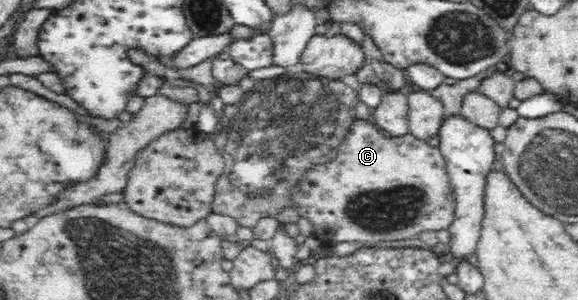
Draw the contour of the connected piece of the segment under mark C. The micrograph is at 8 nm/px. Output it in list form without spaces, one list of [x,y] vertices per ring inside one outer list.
[[[369,116],[368,118],[352,118],[350,126],[347,127],[347,136],[339,144],[335,158],[330,162],[319,163],[318,166],[308,166],[302,172],[302,178],[298,178],[288,187],[288,206],[298,210],[301,216],[306,217],[306,222],[310,222],[310,226],[314,227],[312,235],[314,238],[318,238],[321,246],[334,246],[337,242],[346,242],[346,246],[358,246],[358,250],[360,250],[366,247],[382,246],[380,242],[414,242],[414,238],[422,238],[422,234],[430,234],[430,230],[448,229],[454,220],[455,196],[449,176],[445,171],[445,158],[441,155],[438,147],[432,147],[425,140],[410,134],[402,137],[390,137],[390,134],[379,130],[372,117]]]

